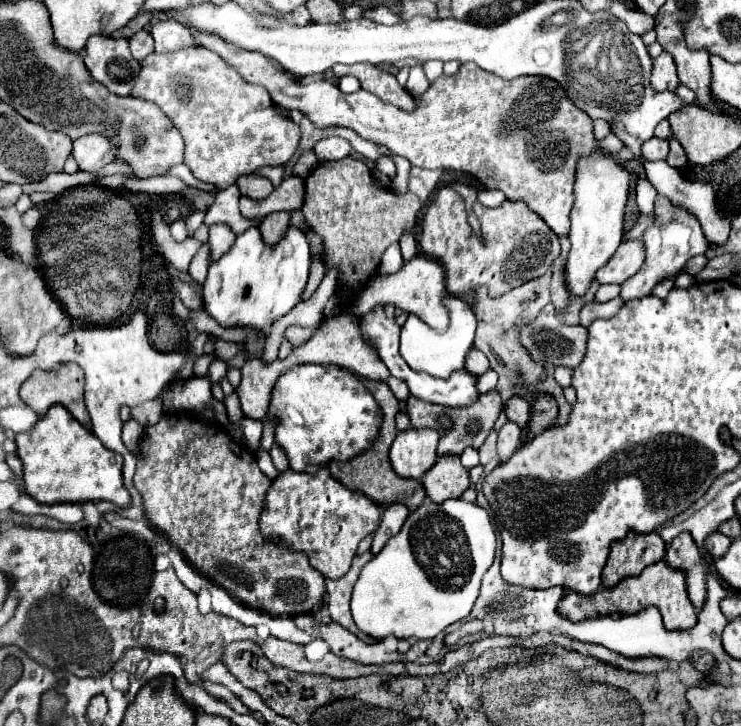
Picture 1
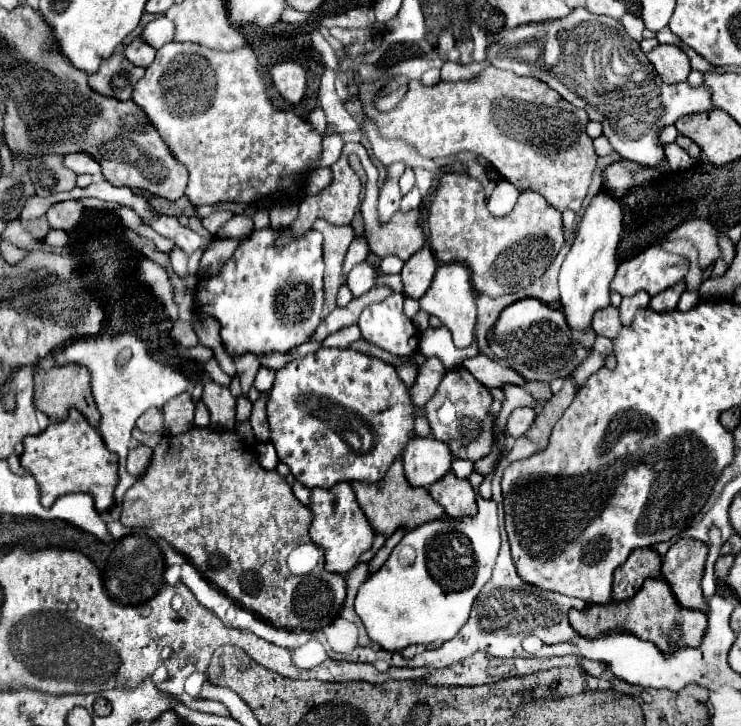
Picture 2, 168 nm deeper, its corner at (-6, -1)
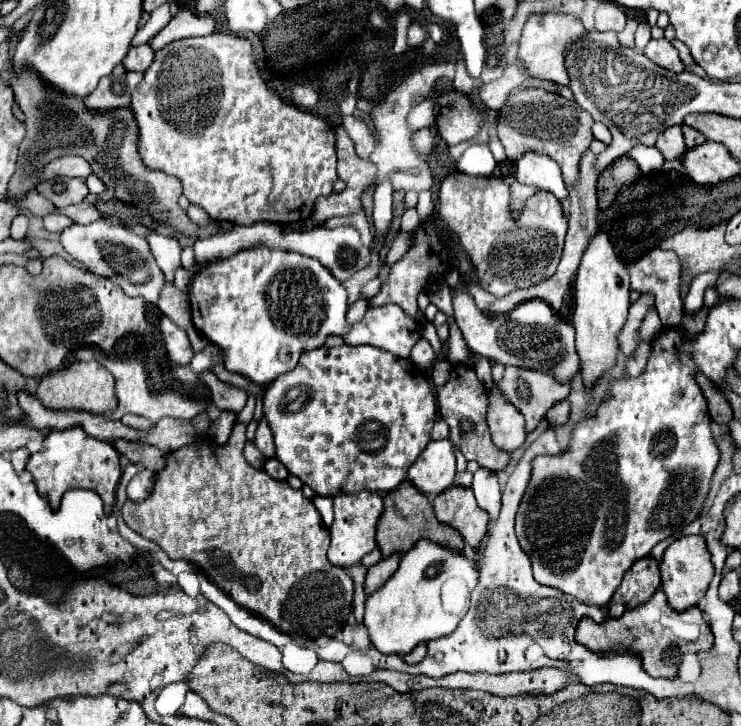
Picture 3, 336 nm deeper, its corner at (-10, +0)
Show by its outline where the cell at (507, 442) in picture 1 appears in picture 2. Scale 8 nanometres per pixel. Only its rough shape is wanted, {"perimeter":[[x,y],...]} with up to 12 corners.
{"perimeter":[[534,407],[510,413],[506,431],[522,437],[534,423]]}

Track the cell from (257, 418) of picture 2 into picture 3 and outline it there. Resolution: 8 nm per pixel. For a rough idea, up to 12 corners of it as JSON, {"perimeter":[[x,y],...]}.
{"perimeter":[[266,418],[258,422],[254,444],[266,458],[274,456],[274,440]]}

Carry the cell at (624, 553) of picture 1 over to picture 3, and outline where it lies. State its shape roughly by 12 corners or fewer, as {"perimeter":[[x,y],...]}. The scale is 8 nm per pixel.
{"perimeter":[[636,560],[610,600],[610,616],[644,604],[660,586],[658,562]]}

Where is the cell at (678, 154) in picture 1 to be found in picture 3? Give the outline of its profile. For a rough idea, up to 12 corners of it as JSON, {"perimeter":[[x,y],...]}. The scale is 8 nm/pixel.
{"perimeter":[[682,124],[684,140],[688,148],[706,142],[700,132]]}

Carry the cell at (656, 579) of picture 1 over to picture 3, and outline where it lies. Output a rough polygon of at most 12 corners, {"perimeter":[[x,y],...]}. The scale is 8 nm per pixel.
{"perimeter":[[648,602],[604,622],[582,618],[576,642],[636,652],[648,674],[674,678],[682,654],[710,650],[700,608]]}

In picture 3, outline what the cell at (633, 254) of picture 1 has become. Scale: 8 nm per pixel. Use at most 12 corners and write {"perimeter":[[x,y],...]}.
{"perimeter":[[654,248],[630,266],[630,288],[654,296],[663,326],[682,318],[680,260]]}

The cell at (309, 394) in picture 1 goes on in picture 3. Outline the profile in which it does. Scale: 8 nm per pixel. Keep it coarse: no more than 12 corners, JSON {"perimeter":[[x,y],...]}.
{"perimeter":[[316,348],[264,394],[320,496],[386,494],[430,442],[412,362]]}

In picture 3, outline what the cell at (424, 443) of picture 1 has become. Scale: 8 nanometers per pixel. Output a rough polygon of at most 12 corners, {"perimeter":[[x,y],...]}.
{"perimeter":[[430,440],[408,480],[424,494],[454,484],[450,440]]}

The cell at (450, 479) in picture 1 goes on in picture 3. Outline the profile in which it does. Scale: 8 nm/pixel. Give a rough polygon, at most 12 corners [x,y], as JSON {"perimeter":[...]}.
{"perimeter":[[450,486],[434,498],[436,518],[470,546],[488,532],[488,514],[470,488]]}

